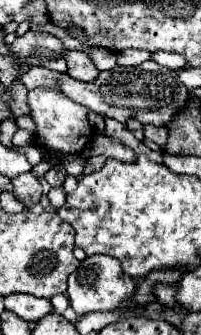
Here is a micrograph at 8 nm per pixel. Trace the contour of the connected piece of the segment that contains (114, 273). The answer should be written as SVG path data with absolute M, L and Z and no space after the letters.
M93 255L93 257L87 257L85 261L81 261L77 271L73 271L69 275L67 285L69 285L67 287L69 305L79 315L87 315L87 313L95 313L95 311L113 311L119 307L121 301L125 301L127 297L131 297L135 293L135 281L131 277L127 277L121 271L119 261L109 255Z

